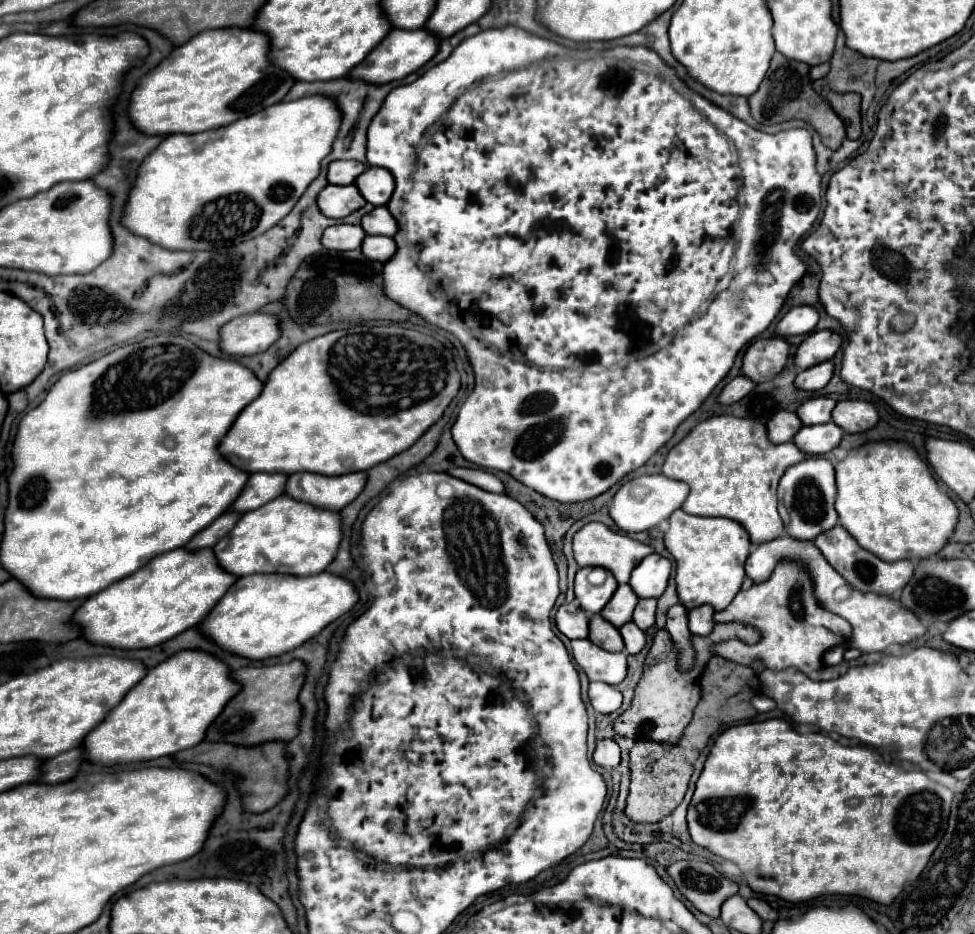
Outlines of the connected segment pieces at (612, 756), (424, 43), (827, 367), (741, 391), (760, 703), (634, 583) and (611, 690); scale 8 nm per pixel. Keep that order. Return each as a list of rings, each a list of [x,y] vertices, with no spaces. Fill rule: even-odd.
[[[597,739],[597,747],[595,747],[595,753],[593,753],[593,761],[597,765],[613,769],[621,761],[619,755],[621,755],[621,749],[619,749],[615,739]]]
[[[391,29],[387,37],[369,53],[369,57],[365,57],[365,61],[361,61],[357,69],[349,71],[347,77],[353,81],[369,83],[369,85],[385,85],[391,81],[399,81],[407,77],[409,73],[415,73],[419,67],[423,67],[437,53],[437,47],[439,47],[439,41],[425,29],[419,29],[419,31]]]
[[[823,361],[819,365],[813,365],[811,369],[805,369],[797,375],[795,387],[803,389],[803,391],[819,391],[833,377],[833,369],[835,369],[833,361]]]
[[[737,375],[725,389],[723,389],[723,393],[719,395],[719,401],[721,403],[735,403],[735,401],[739,401],[739,399],[743,399],[751,389],[755,389],[755,381],[751,381],[749,377],[745,377],[745,375]]]
[[[757,695],[757,697],[753,699],[753,707],[755,707],[759,713],[765,713],[771,711],[771,709],[775,709],[775,701],[769,697],[765,697],[765,695]]]
[[[651,553],[633,569],[629,585],[639,599],[647,597],[659,599],[667,587],[669,575],[671,575],[671,561],[657,553]]]
[[[591,683],[589,685],[589,701],[591,701],[593,709],[599,713],[613,713],[617,707],[621,707],[623,695],[615,686]]]

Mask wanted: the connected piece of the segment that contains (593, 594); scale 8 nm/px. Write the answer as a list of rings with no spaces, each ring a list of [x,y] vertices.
[[[583,567],[575,575],[575,597],[583,611],[599,613],[613,597],[615,589],[617,581],[613,581],[613,575],[605,569]]]

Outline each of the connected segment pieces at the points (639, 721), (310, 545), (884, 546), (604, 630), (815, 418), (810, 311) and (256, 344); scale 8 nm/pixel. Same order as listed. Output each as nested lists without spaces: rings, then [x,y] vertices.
[[[717,623],[715,629],[711,631],[709,637],[699,637],[693,635],[693,649],[697,653],[695,665],[689,671],[681,671],[677,667],[677,655],[679,651],[673,647],[673,641],[667,633],[667,629],[657,631],[649,661],[645,661],[645,673],[637,685],[637,697],[633,697],[631,707],[617,717],[615,721],[615,731],[631,741],[641,741],[641,739],[651,739],[651,741],[665,741],[665,743],[677,743],[681,737],[685,725],[691,721],[693,709],[701,699],[701,687],[699,687],[699,677],[707,665],[707,661],[715,655],[713,647],[719,641],[729,641],[729,639],[739,639],[743,643],[757,643],[759,641],[759,631],[753,627],[745,627],[741,623]]]
[[[279,495],[277,499],[269,501],[267,505],[259,507],[257,511],[249,511],[241,515],[237,525],[213,547],[213,553],[221,565],[223,571],[245,577],[255,573],[279,573],[279,575],[295,575],[295,577],[307,577],[325,571],[325,567],[335,559],[337,549],[341,541],[341,517],[335,511],[323,511],[317,507],[311,507],[307,503],[297,503],[291,497]]]
[[[871,441],[871,443],[865,443],[857,449],[851,449],[849,455],[837,463],[835,467],[835,477],[837,477],[837,501],[835,501],[835,509],[839,513],[839,525],[845,525],[845,529],[855,537],[855,541],[863,547],[863,549],[869,549],[873,555],[881,557],[883,561],[899,561],[899,559],[925,559],[925,557],[931,557],[931,555],[937,555],[939,549],[949,541],[949,535],[953,533],[955,525],[957,525],[957,507],[955,503],[949,499],[947,493],[943,493],[935,481],[935,477],[931,475],[929,471],[929,465],[919,457],[919,453],[915,451],[913,445],[905,443],[905,441]]]
[[[593,615],[589,621],[589,639],[605,651],[623,651],[623,637],[617,627],[605,621],[601,615]]]
[[[815,397],[805,401],[799,409],[797,415],[801,417],[803,425],[817,425],[817,423],[827,423],[831,419],[831,411],[837,405],[835,399],[831,397]]]
[[[799,305],[793,307],[777,325],[777,333],[781,337],[789,335],[801,335],[801,333],[811,333],[819,321],[819,311],[811,305]]]
[[[253,313],[237,317],[221,327],[219,347],[227,355],[247,357],[267,351],[279,339],[279,321],[275,315]]]

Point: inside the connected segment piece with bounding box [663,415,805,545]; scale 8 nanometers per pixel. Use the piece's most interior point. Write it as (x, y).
(732, 469)

